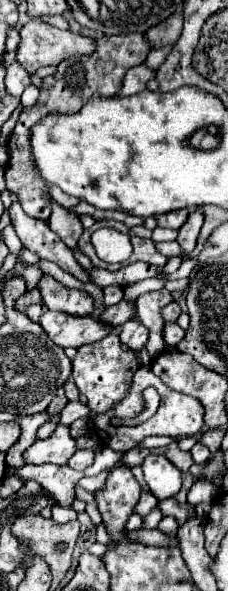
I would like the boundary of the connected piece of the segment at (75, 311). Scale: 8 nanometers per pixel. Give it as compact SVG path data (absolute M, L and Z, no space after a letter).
M42 274L38 282L38 290L42 294L44 304L50 310L66 312L72 316L88 316L94 310L94 300L84 290L72 290L54 280L50 274Z

